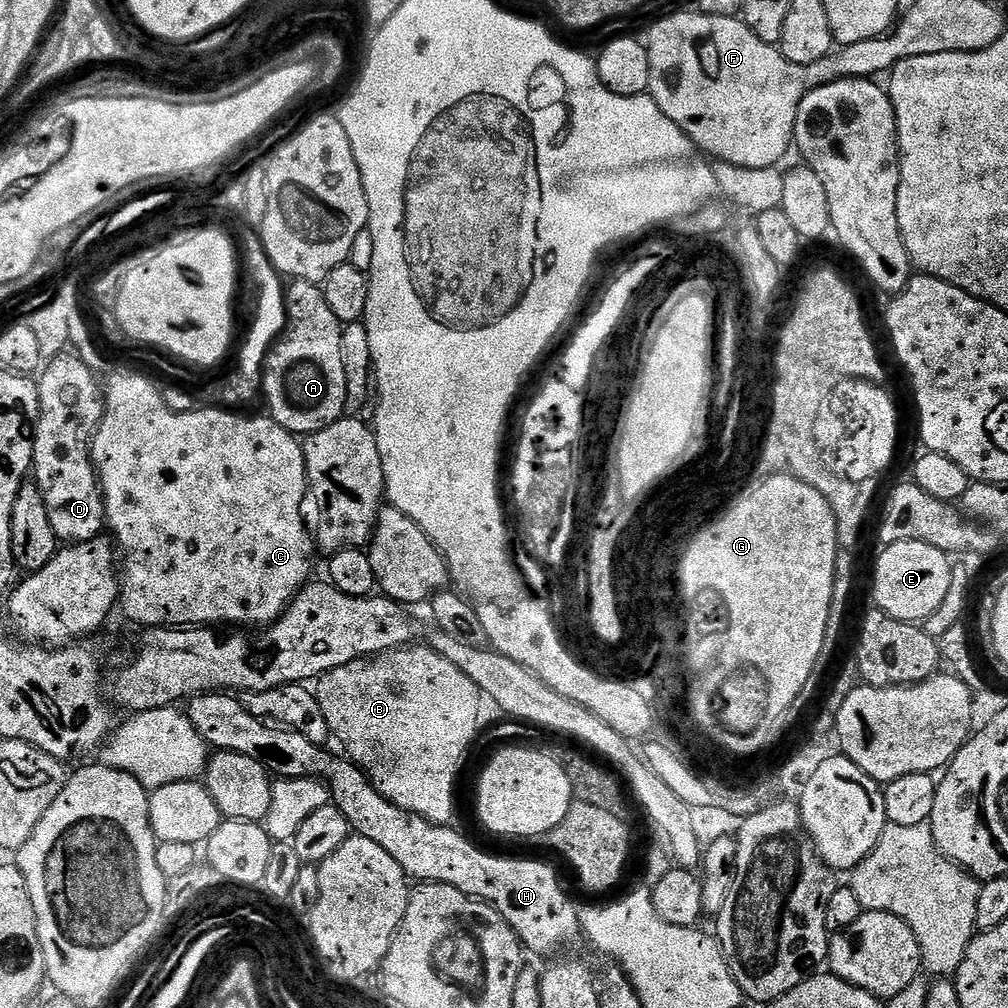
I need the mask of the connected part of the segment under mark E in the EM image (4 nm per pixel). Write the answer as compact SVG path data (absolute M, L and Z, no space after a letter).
M903 540L887 545L884 553L876 560L876 569L872 572L872 596L876 599L875 607L879 611L890 614L890 618L907 620L909 622L923 622L934 614L946 602L946 594L950 594L953 561L950 562L949 553L938 550L938 546L930 546L926 542Z

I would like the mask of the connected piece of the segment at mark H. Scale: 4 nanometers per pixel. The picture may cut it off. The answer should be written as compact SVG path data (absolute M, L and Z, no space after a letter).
M209 692L199 696L193 696L187 701L186 714L192 720L192 725L202 734L204 741L213 749L222 752L237 752L246 754L258 762L262 762L268 771L280 778L297 780L303 776L311 776L317 780L323 780L332 794L332 803L346 814L349 829L355 835L370 838L370 842L378 842L398 866L402 866L405 876L416 882L425 884L445 884L454 886L467 896L474 896L477 900L483 900L491 904L502 914L502 918L510 925L520 938L529 953L552 952L563 944L572 944L582 936L582 912L574 901L568 897L566 889L560 885L560 876L548 864L540 860L511 860L508 856L495 856L492 852L483 852L472 840L467 840L460 832L455 832L455 827L446 824L432 824L426 818L416 816L400 808L394 802L390 802L374 787L371 780L365 776L361 768L357 768L351 760L343 755L335 756L327 752L327 747L310 742L300 732L293 732L291 728L277 726L272 722L259 720L254 714L244 709L243 703L235 695Z

